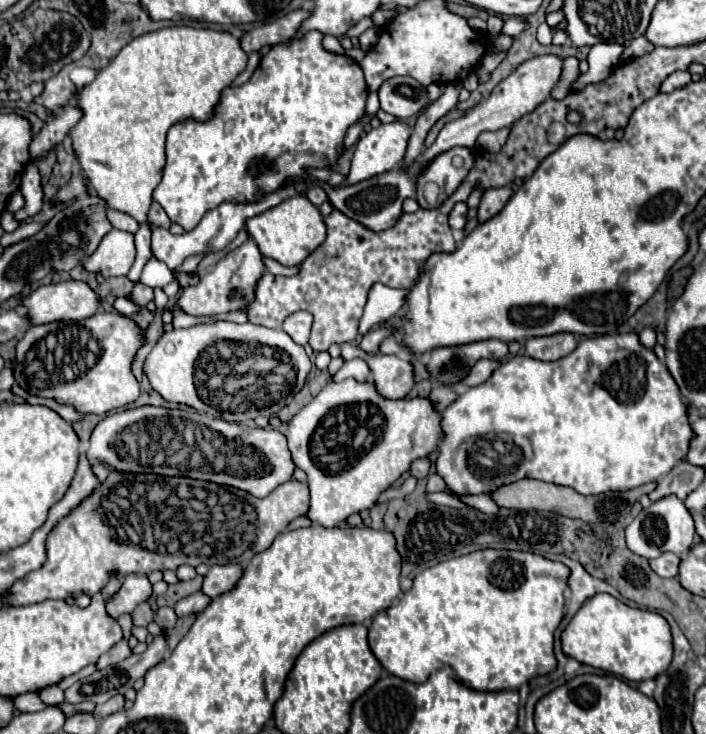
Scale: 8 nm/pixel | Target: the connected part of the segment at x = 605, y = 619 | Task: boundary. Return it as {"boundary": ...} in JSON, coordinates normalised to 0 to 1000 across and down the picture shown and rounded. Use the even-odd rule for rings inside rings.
{"boundary":[[[847,808],[822,827],[799,857],[796,884],[822,903],[892,928],[915,928],[941,917],[952,903],[952,862],[946,846],[935,835],[898,830],[861,808]]]}

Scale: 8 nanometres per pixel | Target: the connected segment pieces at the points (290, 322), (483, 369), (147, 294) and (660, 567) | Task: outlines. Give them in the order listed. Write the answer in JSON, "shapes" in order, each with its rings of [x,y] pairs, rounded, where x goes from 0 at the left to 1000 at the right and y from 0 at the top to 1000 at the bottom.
{"shapes":[[[[422,424],[422,426],[414,426],[402,435],[399,440],[399,448],[414,459],[416,467],[422,470],[433,470],[436,467],[436,454],[439,454],[439,446],[442,446],[442,429],[439,426],[431,426],[431,424]]],[[[686,489],[686,492],[677,492],[671,500],[669,500],[669,508],[663,508],[663,519],[657,519],[660,527],[669,527],[669,525],[680,525],[686,519],[691,519],[691,514],[697,511],[697,505],[708,497],[708,492],[700,492],[700,489]]],[[[201,386],[190,388],[190,394],[184,399],[184,410],[190,410],[198,418],[207,418],[207,413],[215,410],[215,407],[218,407],[218,394],[212,394],[212,391],[201,388]]],[[[938,753],[935,759],[921,762],[918,767],[921,767],[921,775],[929,778],[935,786],[958,786],[963,759],[955,753]]]]}

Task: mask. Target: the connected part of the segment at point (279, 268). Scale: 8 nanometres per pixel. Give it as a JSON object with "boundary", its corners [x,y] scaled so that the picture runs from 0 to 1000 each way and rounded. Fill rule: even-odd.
{"boundary":[[[374,353],[374,364],[382,369],[382,372],[388,372],[388,375],[414,375],[414,372],[419,372],[419,366],[422,364],[405,364],[405,361],[399,361],[399,358],[394,358],[394,356],[388,356],[388,353]]]}

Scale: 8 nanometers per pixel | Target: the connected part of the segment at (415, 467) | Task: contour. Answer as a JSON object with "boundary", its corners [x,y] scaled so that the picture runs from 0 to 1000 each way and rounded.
{"boundary":[[[586,625],[581,634],[581,644],[586,650],[603,650],[609,642],[609,628],[606,625]]]}

